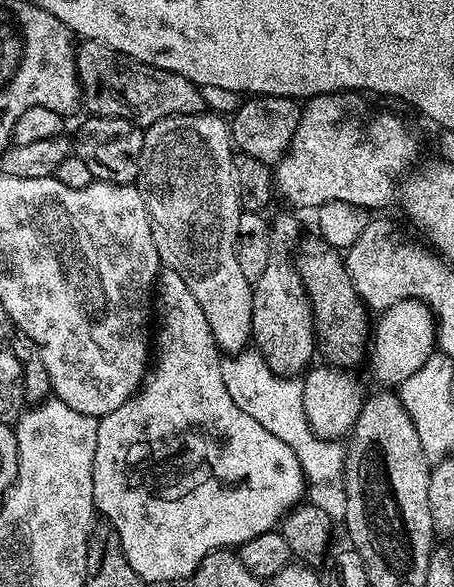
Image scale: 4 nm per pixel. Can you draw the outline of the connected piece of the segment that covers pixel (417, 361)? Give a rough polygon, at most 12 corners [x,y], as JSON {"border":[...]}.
{"border":[[412,297],[381,313],[368,363],[398,386],[436,352],[433,309]]}

